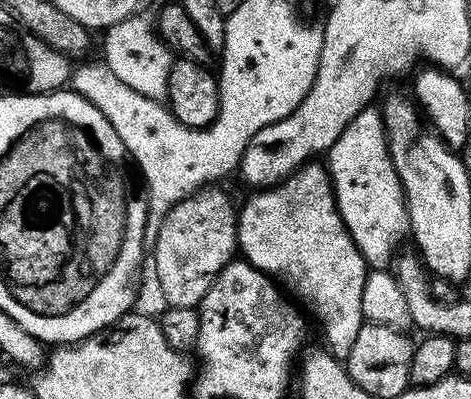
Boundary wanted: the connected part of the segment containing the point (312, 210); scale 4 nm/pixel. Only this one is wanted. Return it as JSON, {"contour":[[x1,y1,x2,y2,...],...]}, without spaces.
{"contour":[[319,162,302,164,292,176,286,176,280,184,250,193,251,197,244,202,243,208,241,204,237,212,239,225,237,248,242,259,248,264,281,282,282,287,304,309,312,308,315,311,315,316,323,327,323,336,327,339,326,351,336,356,338,360,346,361,349,350,353,350,353,341,356,340,365,322,362,314,362,291,369,266,361,250,357,250,341,218,335,202,335,187,331,185,331,173,322,163,315,163]]}

